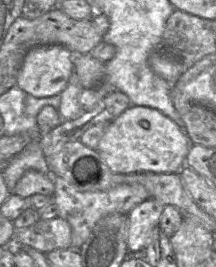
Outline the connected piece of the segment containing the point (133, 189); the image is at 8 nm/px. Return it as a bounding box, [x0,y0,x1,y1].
[52,175,149,250]

